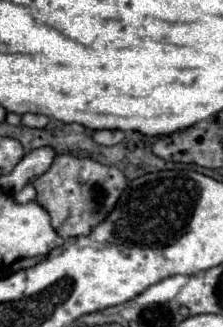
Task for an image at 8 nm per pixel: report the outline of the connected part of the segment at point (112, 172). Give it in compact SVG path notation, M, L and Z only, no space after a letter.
M59 154L51 168L33 182L37 190L37 202L51 214L51 224L59 236L87 236L93 226L113 210L117 198L127 186L127 178L119 168L99 164L91 158L77 158L71 154Z

